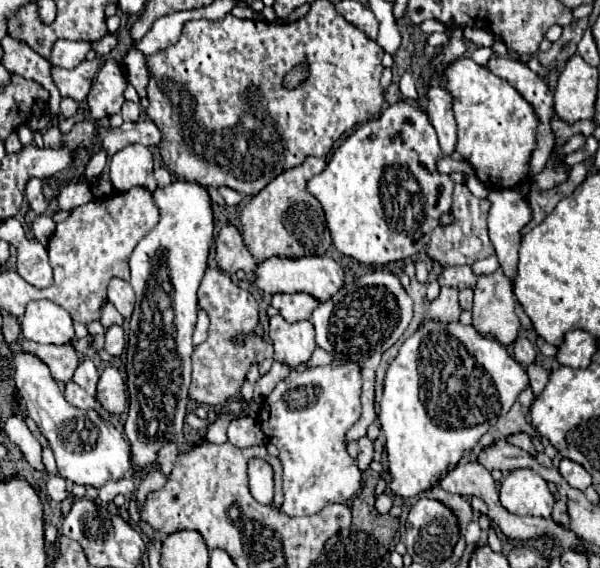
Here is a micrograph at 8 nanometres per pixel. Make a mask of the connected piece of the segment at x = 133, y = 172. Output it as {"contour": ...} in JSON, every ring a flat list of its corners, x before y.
{"contour":[[133,144,111,156,109,178,117,192,129,192,135,186,153,192,157,184,153,178,153,156,149,148]]}

